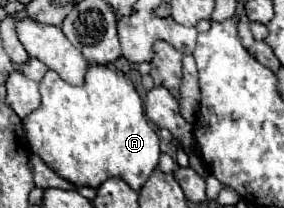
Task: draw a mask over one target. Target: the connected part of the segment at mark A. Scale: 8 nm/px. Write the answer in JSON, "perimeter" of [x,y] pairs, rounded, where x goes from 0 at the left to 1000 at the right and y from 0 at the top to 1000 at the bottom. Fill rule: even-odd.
{"perimeter":[[[306,303],[292,409],[243,409],[194,341],[165,341],[137,438],[151,476],[137,524],[81,572],[123,745],[271,899],[342,909],[384,851],[440,861],[475,918],[504,899],[560,784],[560,659],[504,543],[489,447],[419,332]]]}

